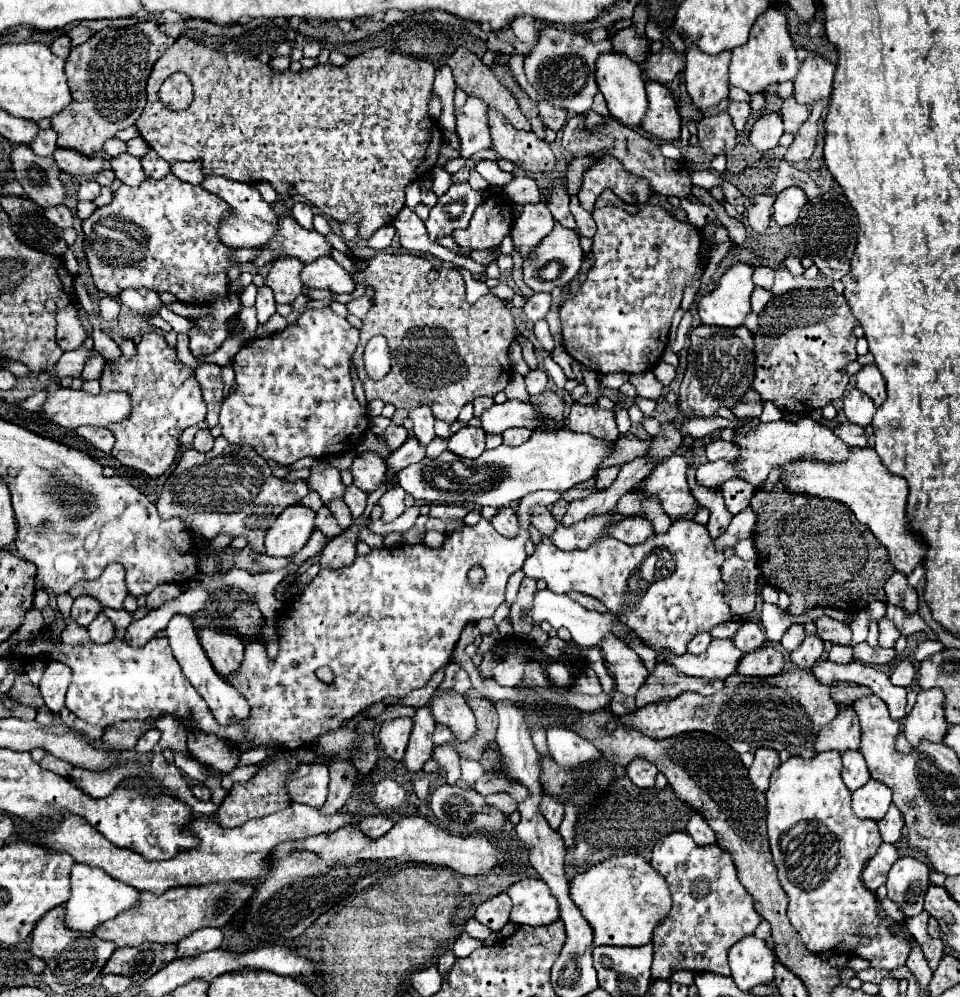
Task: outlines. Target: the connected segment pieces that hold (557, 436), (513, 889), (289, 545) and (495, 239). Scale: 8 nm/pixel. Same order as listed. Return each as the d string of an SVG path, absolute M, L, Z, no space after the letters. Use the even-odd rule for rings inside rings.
M571 430L561 432L533 432L531 438L515 448L499 446L495 450L485 450L479 458L469 460L461 458L449 450L445 450L437 458L425 458L417 464L409 464L397 474L403 490L411 494L415 500L435 502L435 504L481 504L481 506L509 506L519 502L525 494L535 490L553 490L565 492L571 486L589 480L601 460L609 456L611 446L607 446L601 438L575 434ZM447 478L453 484L453 490L447 488Z
M525 878L507 888L513 900L509 920L513 924L541 926L559 918L559 904L541 878Z
M293 504L277 516L275 524L267 530L265 552L269 556L291 556L299 552L315 530L317 512L303 504Z
M489 196L477 210L465 230L453 232L455 242L463 252L491 250L497 248L505 236L509 236L513 226L511 204L501 196Z

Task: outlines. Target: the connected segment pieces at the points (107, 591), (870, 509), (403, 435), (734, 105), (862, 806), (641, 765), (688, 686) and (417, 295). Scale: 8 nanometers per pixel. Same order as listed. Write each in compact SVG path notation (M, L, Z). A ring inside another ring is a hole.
M109 564L97 580L77 582L69 590L69 594L73 598L79 598L79 596L87 594L87 596L97 598L103 606L119 610L119 608L123 608L123 600L129 594L127 586L125 586L125 568L121 564Z
M853 448L845 464L817 464L811 460L783 466L783 484L791 492L807 492L819 498L831 498L847 504L861 524L867 524L875 538L887 548L889 560L895 570L911 574L917 566L925 562L927 546L925 540L911 530L907 518L907 480L889 472L873 448Z
M391 424L387 430L385 430L385 434L383 434L383 438L387 440L387 446L389 446L389 450L397 450L405 440L407 440L407 430L403 428L403 426L397 426L397 424Z
M731 102L729 108L727 108L727 112L733 118L733 126L741 132L743 126L745 126L745 122L747 122L747 118L749 118L749 114L751 114L751 106L747 102Z
M869 778L867 784L853 792L853 812L859 818L881 820L891 804L891 788L883 782Z
M635 758L635 760L631 760L627 764L627 776L639 788L653 788L655 786L657 768L651 762L647 762L645 758Z
M657 664L655 672L649 674L645 686L635 694L635 704L641 708L649 702L657 702L661 698L673 698L681 692L699 692L699 694L715 694L725 686L723 680L707 680L695 676L681 676L673 672L673 668L665 664Z
M377 254L369 266L363 272L355 272L355 282L365 282L365 286L375 288L373 308L363 318L363 328L359 329L360 340L353 354L353 363L367 400L383 400L393 404L395 408L415 408L417 404L429 404L435 418L441 418L445 422L457 420L461 408L475 400L477 396L495 396L497 392L505 390L509 376L511 376L511 362L509 362L509 346L517 336L517 326L513 320L511 310L507 308L507 302L503 302L495 294L481 296L475 304L469 304L465 300L465 280L455 268L443 266L439 270L439 278L429 284L427 272L433 268L433 264L427 258L413 256L413 254ZM373 336L385 336L389 340L391 356L391 372L373 382L369 380L364 370L363 353L366 344Z

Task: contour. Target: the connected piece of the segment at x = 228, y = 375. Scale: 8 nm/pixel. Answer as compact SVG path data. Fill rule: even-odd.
M225 365L221 367L221 377L224 383L223 396L226 398L230 389L234 384L235 374L232 365Z

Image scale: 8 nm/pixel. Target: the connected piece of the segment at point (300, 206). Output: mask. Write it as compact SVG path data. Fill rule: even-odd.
M303 202L293 204L293 216L303 228L313 228L313 210L309 204L303 204Z

